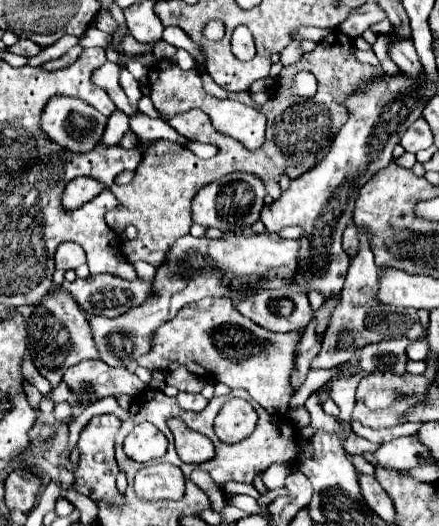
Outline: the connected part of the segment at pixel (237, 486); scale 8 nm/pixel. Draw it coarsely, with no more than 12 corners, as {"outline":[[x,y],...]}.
{"outline":[[235,481],[226,483],[223,490],[225,501],[233,503],[229,494],[246,494],[260,498],[260,493],[253,485]]}

